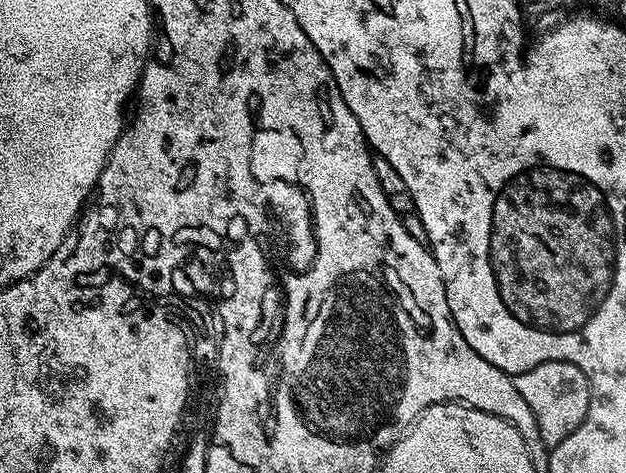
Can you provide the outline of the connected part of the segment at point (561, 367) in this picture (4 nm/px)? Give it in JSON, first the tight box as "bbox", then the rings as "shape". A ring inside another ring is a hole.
{"bbox":[513,361,589,449],"shape":[[[548,361],[536,365],[533,369],[522,371],[513,376],[513,383],[518,393],[522,394],[526,403],[530,405],[531,411],[538,421],[539,435],[543,443],[550,449],[559,445],[585,420],[589,409],[589,381],[582,369],[576,363],[566,361]]]}

